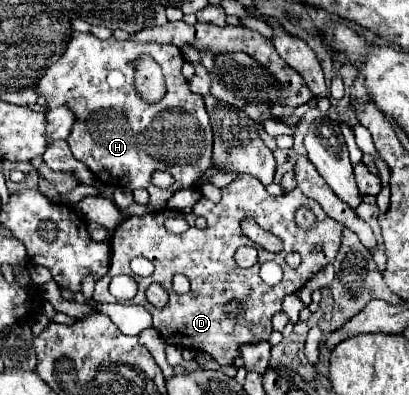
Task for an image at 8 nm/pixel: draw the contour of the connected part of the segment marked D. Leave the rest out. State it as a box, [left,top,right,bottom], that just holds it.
[103,175,343,365]

